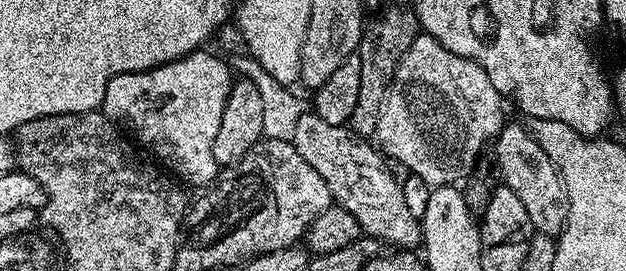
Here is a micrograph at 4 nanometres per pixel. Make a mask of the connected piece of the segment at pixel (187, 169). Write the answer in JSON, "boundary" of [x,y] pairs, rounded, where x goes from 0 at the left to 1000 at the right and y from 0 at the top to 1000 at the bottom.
{"boundary":[[[329,188],[302,192],[299,207],[257,236],[235,266],[206,266],[179,288],[166,332],[160,402],[165,428],[171,428],[200,476],[216,520],[220,513],[230,542],[240,546],[241,568],[248,576],[244,587],[260,590],[267,605],[264,616],[292,683],[312,679],[316,701],[327,697],[345,649],[345,635],[340,635],[345,609],[339,568],[339,524],[345,524],[345,480],[351,480],[351,435],[358,421],[371,306],[367,251],[353,221],[356,210],[340,207]]]}

